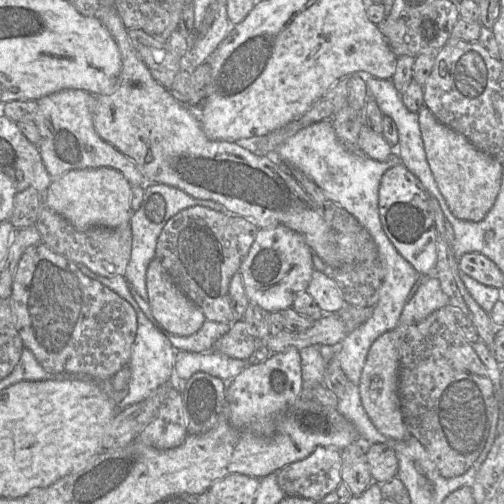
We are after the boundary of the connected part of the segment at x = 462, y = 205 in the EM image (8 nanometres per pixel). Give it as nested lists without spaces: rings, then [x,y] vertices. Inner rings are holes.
[[[426,105],[417,113],[428,164],[452,214],[461,220],[482,220],[499,192],[502,163],[476,148],[464,135],[439,122]]]

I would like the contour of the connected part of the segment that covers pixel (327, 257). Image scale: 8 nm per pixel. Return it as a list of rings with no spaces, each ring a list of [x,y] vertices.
[[[115,5],[100,6],[95,16],[116,41],[121,53],[122,69],[113,93],[95,95],[97,101],[93,120],[94,128],[104,141],[137,164],[147,183],[163,183],[178,188],[194,198],[218,202],[259,228],[286,226],[300,233],[313,253],[333,269],[354,261],[353,241],[345,235],[336,233],[328,226],[316,203],[294,178],[289,167],[279,161],[277,153],[272,156],[257,155],[235,142],[209,139],[199,119],[190,109],[178,102],[168,89],[152,77],[148,67],[132,45],[128,29],[121,20]]]

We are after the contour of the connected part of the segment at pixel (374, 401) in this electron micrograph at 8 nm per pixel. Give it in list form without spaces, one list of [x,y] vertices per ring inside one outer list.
[[[392,331],[380,335],[371,345],[360,381],[358,383],[361,404],[377,431],[385,437],[403,440],[409,435],[400,409],[398,395],[399,358]]]

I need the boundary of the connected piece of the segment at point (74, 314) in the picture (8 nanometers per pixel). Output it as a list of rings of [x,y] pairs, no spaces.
[[[41,242],[29,247],[18,263],[13,279],[12,312],[16,320],[16,328],[24,347],[28,348],[34,354],[37,361],[48,372],[85,373],[99,379],[112,379],[112,377],[129,362],[132,345],[137,332],[137,315],[132,306],[101,282],[84,275],[74,262],[55,253]]]

